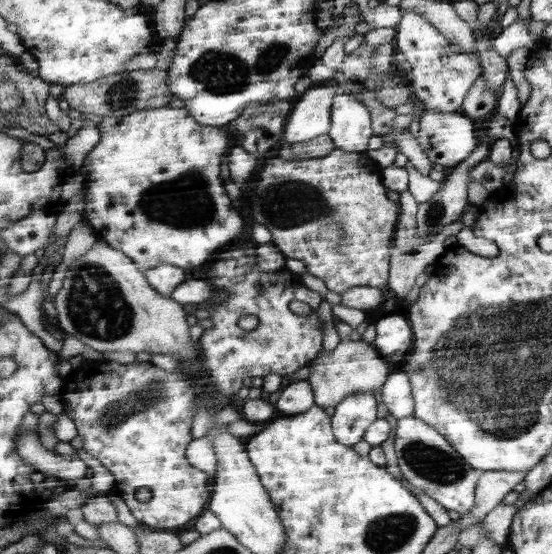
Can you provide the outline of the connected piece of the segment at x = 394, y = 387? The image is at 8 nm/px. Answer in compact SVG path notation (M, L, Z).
M400 367L395 368L387 377L381 392L389 414L396 420L414 417L414 407L417 405L414 401L413 385L410 376Z

